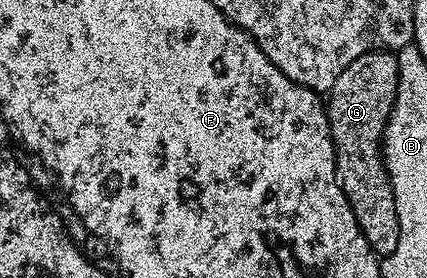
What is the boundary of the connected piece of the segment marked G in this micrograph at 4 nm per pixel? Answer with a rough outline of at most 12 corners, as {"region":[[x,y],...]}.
{"region":[[393,52],[352,59],[326,118],[337,180],[379,258],[398,242],[382,136]]}

